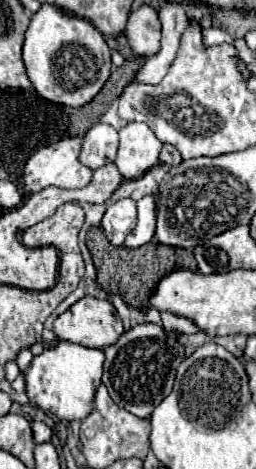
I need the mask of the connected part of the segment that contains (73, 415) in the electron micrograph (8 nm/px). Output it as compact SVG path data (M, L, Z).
M58 341L52 349L44 349L36 355L24 371L26 395L30 403L46 413L54 413L64 421L82 421L94 409L94 395L100 385L104 365L104 351L76 345L70 341Z

